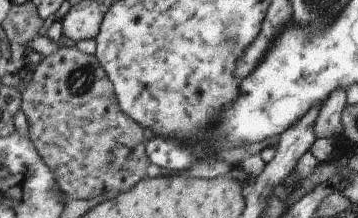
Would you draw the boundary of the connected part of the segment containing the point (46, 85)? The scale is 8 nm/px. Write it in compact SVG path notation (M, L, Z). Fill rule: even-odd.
M61 47L55 53L42 57L38 66L29 76L28 82L21 91L21 106L19 109L22 110L22 113L26 117L29 139L34 144L35 150L41 157L41 160L49 167L55 183L59 186L59 189L63 192L66 199L94 199L94 197L98 197L98 195L102 195L106 191L114 191L114 193L121 194L132 189L136 183L146 177L146 167L148 167L149 159L145 152L146 141L142 136L144 135L142 132L143 129L119 108L112 84L106 77L94 54L82 53L76 47Z

